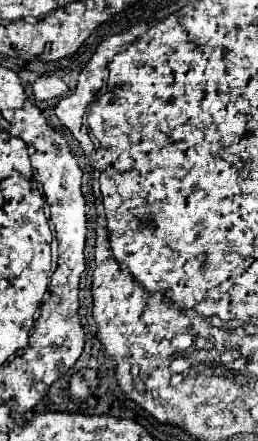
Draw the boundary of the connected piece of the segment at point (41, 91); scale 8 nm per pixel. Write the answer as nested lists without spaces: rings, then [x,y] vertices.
[[[46,76],[46,78],[40,78],[34,82],[32,92],[34,92],[36,100],[44,102],[44,100],[52,100],[52,98],[62,98],[68,92],[68,86],[58,78]]]

